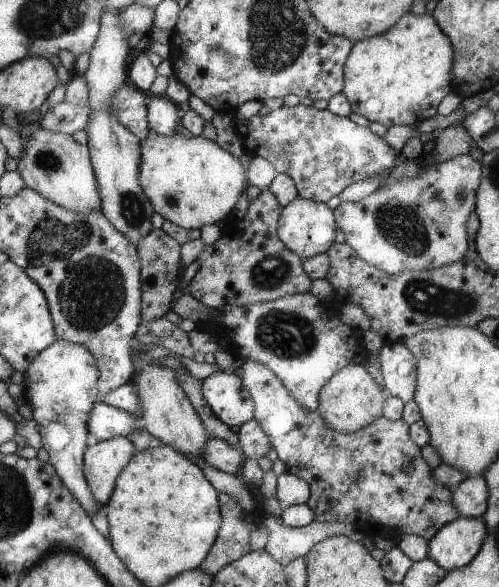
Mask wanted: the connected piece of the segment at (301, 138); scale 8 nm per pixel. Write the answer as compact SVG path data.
M298 104L295 107L282 106L279 109L273 110L271 113L268 113L265 116L252 115L249 118L244 119L236 119L232 118L235 122L235 130L234 133L238 136L240 142L244 146L246 152L250 154L250 156L254 157L264 157L266 160L269 160L275 167L276 170L280 173L284 173L290 175L290 178L295 180L297 189L299 190L299 196L305 199L310 199L319 203L325 203L330 200L330 198L334 198L334 196L339 196L339 194L348 188L348 186L353 185L358 181L365 181L374 177L378 177L379 175L390 175L396 170L400 170L404 167L404 160L400 151L396 150L394 146L390 146L384 137L378 136L378 134L374 134L372 130L370 130L367 126L362 126L357 122L354 122L350 117L343 117L337 114L334 114L330 109L326 108L323 110L318 110L318 108L310 106L305 106L304 104Z

